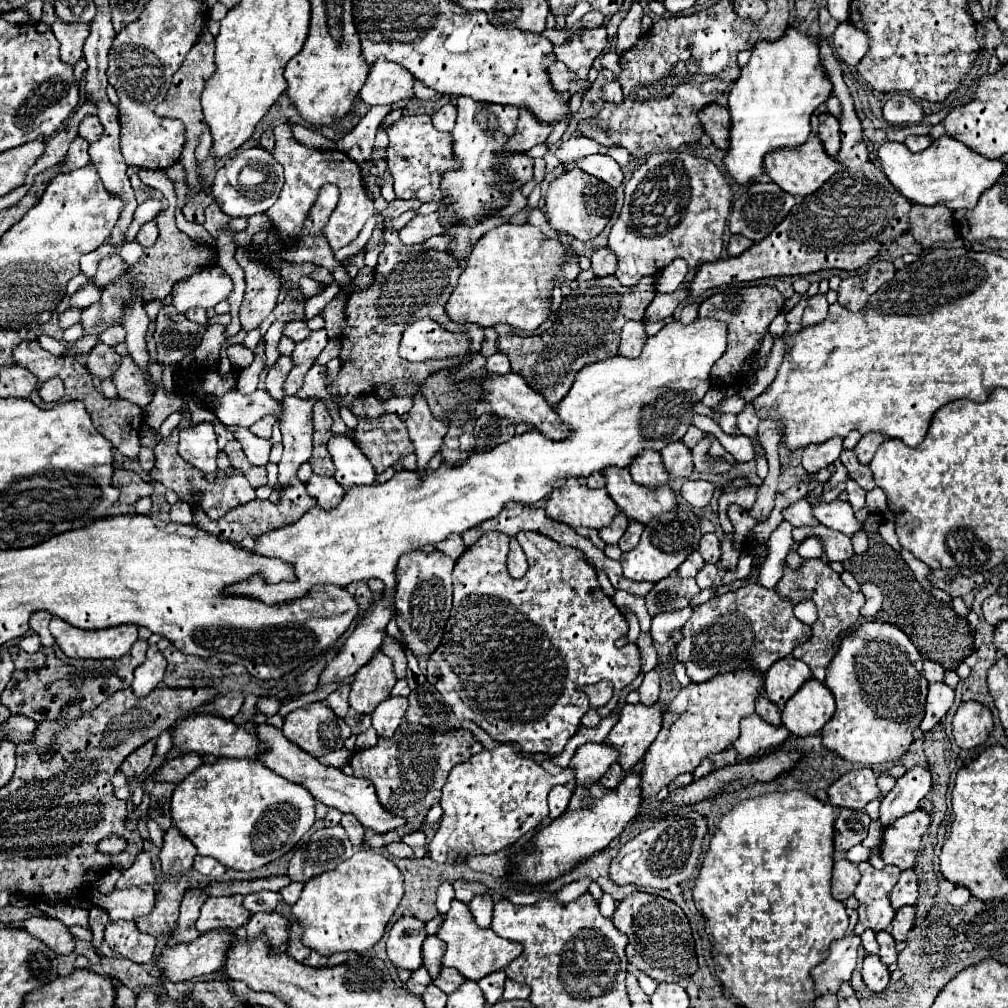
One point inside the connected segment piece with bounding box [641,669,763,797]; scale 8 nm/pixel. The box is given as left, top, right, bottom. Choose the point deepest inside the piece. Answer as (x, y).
(703, 719)

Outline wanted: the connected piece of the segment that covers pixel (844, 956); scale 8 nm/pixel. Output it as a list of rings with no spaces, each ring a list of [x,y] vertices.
[[[857,935],[843,937],[831,945],[829,957],[811,969],[811,979],[815,981],[817,997],[837,993],[843,983],[849,983],[851,973],[857,965],[857,949],[861,939]]]

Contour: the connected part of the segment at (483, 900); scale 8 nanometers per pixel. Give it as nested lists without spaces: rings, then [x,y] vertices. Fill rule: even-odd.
[[[475,895],[469,903],[469,909],[479,927],[489,927],[493,917],[493,899],[491,895]]]

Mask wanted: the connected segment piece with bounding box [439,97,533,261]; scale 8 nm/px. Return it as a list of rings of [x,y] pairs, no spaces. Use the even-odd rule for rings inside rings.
[[[457,97],[457,123],[453,129],[453,151],[455,151],[455,161],[461,163],[461,169],[457,171],[449,171],[443,177],[441,187],[447,191],[447,197],[451,197],[455,203],[447,209],[441,209],[439,213],[443,215],[443,223],[447,227],[447,235],[453,237],[453,247],[449,249],[459,261],[465,261],[471,245],[469,245],[469,233],[471,229],[481,221],[481,217],[485,215],[485,211],[497,209],[501,205],[505,205],[505,195],[503,191],[497,191],[493,185],[495,183],[505,183],[507,179],[503,179],[493,165],[497,163],[505,163],[505,169],[509,171],[509,175],[513,177],[515,183],[527,183],[533,177],[533,159],[527,157],[525,153],[513,153],[509,157],[499,155],[499,151],[503,149],[503,145],[507,143],[507,139],[515,133],[515,125],[517,125],[517,115],[519,109],[517,107],[509,107],[509,105],[487,105],[487,103],[477,103],[477,113],[479,119],[477,121],[461,121],[461,97]],[[453,215],[459,215],[459,223],[453,223]]]

